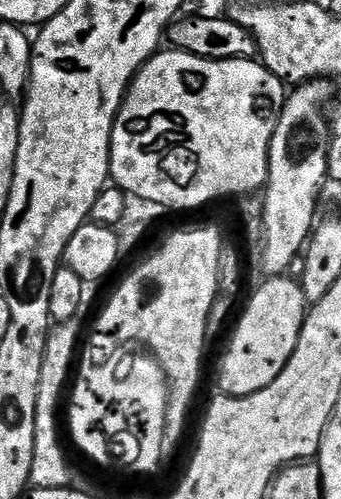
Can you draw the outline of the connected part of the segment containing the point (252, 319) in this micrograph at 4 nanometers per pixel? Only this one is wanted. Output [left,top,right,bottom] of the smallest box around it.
[217,277,307,395]

